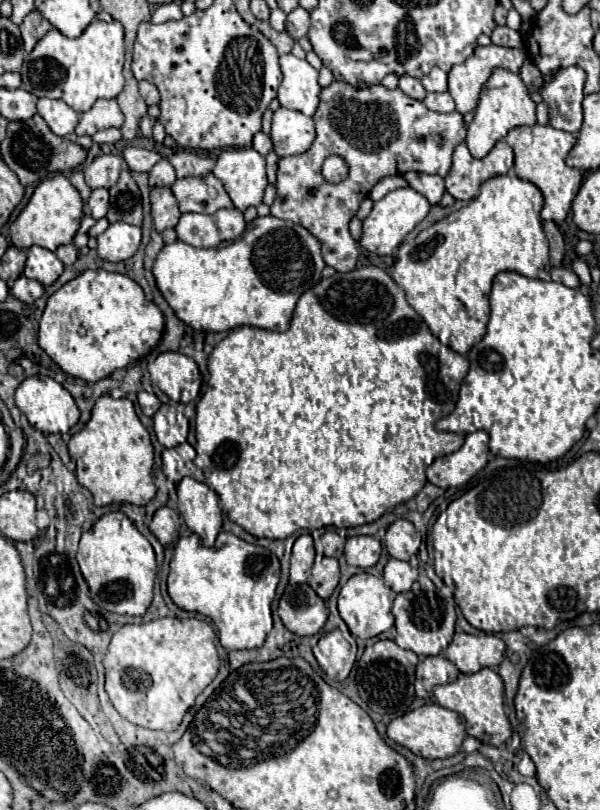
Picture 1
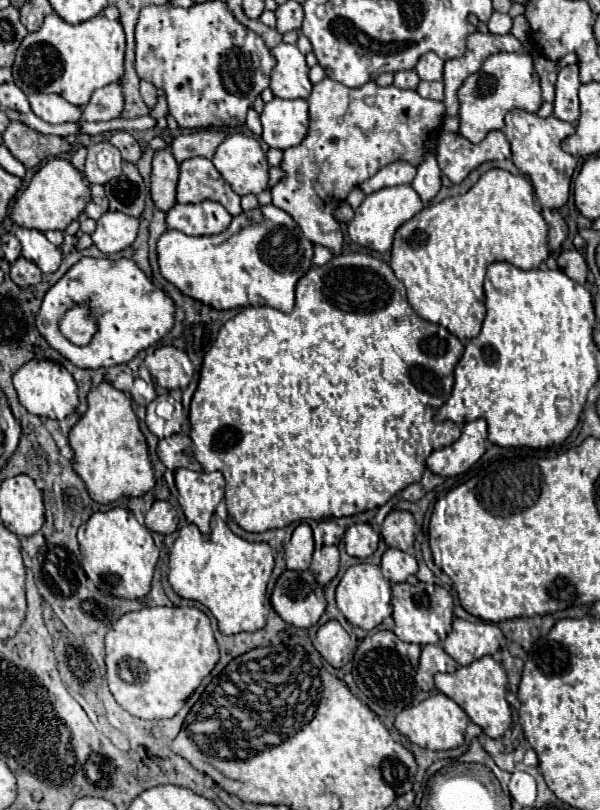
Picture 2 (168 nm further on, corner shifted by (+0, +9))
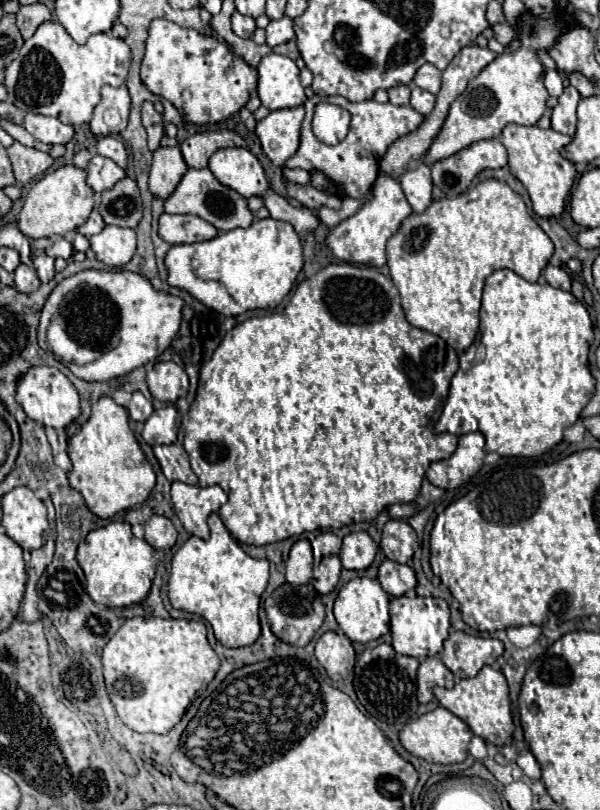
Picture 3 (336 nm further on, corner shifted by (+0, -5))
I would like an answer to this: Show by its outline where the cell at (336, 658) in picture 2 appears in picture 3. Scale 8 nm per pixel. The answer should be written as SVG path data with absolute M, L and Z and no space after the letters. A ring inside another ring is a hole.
M326 631L316 643L316 659L332 681L340 681L354 669L356 653L350 641L334 631Z

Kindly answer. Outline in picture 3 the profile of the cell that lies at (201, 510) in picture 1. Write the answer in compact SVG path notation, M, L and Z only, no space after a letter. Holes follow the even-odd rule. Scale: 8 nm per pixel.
M180 481L172 483L174 511L182 521L184 529L190 535L196 535L200 539L208 539L210 535L206 525L208 515L218 511L226 501L228 501L228 495L218 485L198 487L198 485L186 485Z

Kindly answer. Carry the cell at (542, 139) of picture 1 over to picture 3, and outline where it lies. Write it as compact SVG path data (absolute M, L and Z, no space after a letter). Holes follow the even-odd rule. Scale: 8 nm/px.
M506 125L502 129L500 143L508 149L510 171L526 187L532 199L534 213L540 217L558 217L566 207L574 177L576 177L574 163L570 163L560 155L560 149L570 143L570 137L554 129L540 129L538 125L532 125L532 127Z

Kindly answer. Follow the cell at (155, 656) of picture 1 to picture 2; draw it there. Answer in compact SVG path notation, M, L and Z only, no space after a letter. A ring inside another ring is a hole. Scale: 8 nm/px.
M144 607L122 615L106 635L106 681L130 715L140 719L174 717L218 663L210 619L196 607Z

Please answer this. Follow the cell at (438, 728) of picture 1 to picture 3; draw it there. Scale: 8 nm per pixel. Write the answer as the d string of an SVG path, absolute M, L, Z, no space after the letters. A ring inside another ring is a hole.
M436 707L430 713L424 713L422 717L418 717L416 721L408 723L402 731L400 731L400 743L404 745L404 749L424 761L430 763L462 763L468 755L468 743L472 739L472 731L470 727L456 717L454 713L450 713L444 707Z

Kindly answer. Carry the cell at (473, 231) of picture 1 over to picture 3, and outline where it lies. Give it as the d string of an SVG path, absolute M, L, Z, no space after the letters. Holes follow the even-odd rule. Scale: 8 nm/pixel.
M484 179L458 197L434 199L424 213L412 213L386 243L388 269L400 291L402 307L410 325L442 337L458 353L466 351L478 333L480 299L486 277L496 269L514 269L520 277L534 283L554 253L550 237L530 217L526 203L504 181Z

